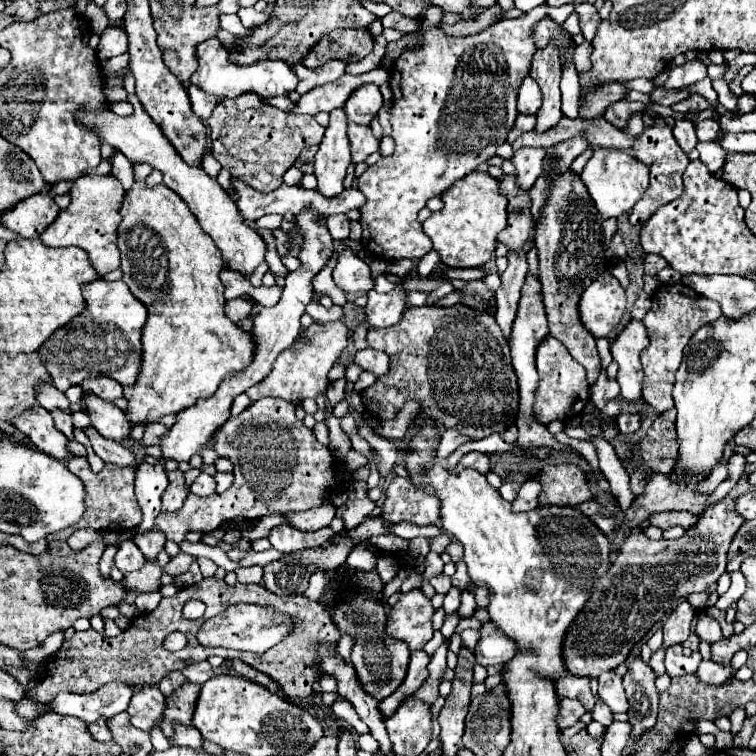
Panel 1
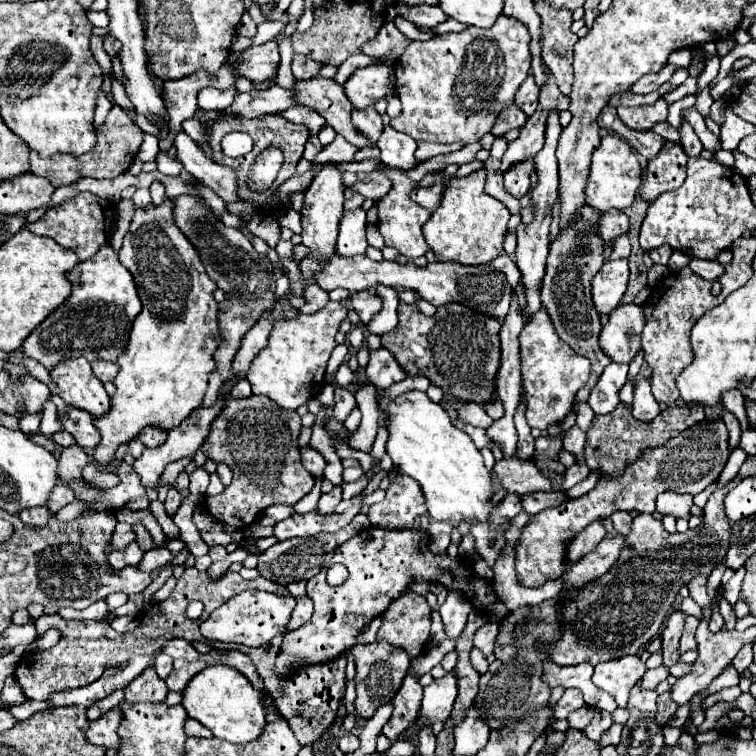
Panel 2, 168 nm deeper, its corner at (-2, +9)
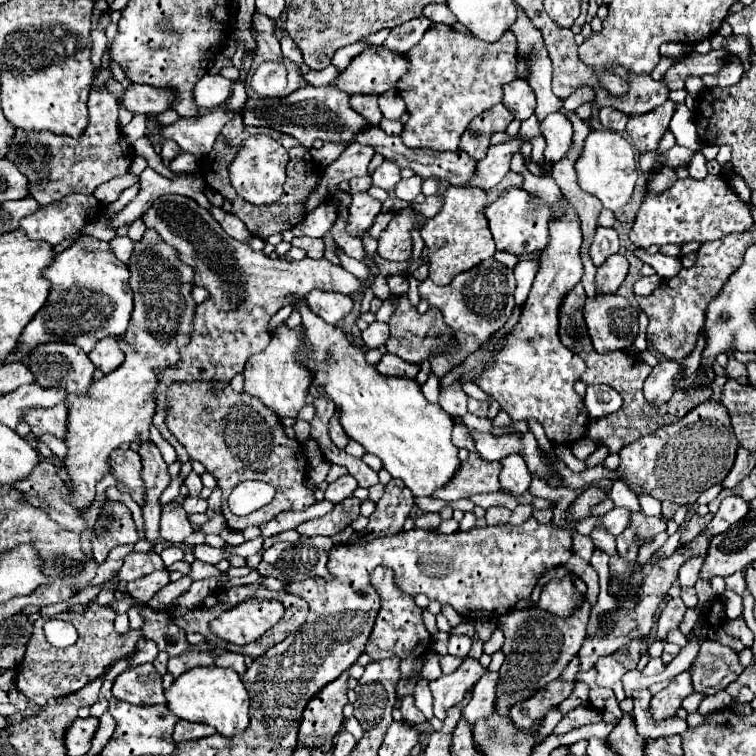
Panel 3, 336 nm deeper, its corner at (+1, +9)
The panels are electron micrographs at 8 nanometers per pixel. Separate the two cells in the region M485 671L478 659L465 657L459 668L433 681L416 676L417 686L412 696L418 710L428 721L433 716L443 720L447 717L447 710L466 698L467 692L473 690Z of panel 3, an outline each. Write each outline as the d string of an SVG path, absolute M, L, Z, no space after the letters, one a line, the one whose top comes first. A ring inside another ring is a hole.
M465 657L455 671L429 681L434 716L439 720L447 717L447 710L466 698L485 671L478 659Z
M421 675L416 676L417 686L415 686L415 692L412 696L416 702L418 710L423 712L426 720L430 720L433 716L433 699L429 689L429 680Z

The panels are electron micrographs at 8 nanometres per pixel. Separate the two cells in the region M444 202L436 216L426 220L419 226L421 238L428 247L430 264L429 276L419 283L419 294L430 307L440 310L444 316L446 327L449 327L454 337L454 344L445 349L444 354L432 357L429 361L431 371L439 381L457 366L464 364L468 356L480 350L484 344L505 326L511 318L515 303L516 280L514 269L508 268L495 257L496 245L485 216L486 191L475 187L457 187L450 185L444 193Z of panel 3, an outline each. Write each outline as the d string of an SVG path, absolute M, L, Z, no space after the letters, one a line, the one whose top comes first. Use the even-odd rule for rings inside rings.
M450 185L436 216L419 226L421 238L428 247L429 278L439 286L448 286L457 274L474 268L485 259L494 257L496 245L485 216L486 191L475 187Z
M495 257L457 274L448 286L439 286L427 277L418 287L420 296L427 300L428 305L440 310L446 327L449 327L454 337L454 344L449 345L444 354L428 360L432 373L439 381L492 339L505 326L516 308L514 269L508 268Z

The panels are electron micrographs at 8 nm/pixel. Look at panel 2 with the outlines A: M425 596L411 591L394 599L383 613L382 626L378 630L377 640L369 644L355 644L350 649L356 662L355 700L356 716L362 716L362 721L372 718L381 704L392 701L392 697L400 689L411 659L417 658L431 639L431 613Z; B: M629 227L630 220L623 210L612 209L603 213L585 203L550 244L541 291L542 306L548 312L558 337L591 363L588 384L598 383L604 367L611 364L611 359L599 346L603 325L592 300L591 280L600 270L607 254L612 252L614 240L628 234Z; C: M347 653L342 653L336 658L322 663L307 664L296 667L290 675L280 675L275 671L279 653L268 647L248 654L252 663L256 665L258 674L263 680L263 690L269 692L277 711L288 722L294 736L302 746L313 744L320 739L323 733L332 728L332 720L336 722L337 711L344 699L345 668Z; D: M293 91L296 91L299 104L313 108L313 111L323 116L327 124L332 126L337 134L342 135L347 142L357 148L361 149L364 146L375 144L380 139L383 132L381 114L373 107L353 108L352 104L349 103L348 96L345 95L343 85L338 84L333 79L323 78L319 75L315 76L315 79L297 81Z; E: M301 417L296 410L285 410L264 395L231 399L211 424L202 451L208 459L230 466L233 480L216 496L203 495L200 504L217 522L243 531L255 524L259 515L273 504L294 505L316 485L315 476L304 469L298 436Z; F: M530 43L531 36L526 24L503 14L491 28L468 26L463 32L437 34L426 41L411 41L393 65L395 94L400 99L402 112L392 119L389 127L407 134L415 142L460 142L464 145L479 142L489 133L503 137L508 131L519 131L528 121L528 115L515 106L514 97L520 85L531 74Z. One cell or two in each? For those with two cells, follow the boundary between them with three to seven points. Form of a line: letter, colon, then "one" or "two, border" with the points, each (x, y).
A: two, border (377, 639), (383, 639), (402, 648), (411, 658)
B: two, border (603, 213), (598, 221), (596, 232), (604, 240), (603, 249), (606, 254)
C: one
D: two, border (353, 108), (350, 113), (351, 123), (370, 144)
E: one
F: two, border (514, 105), (508, 106), (498, 116), (490, 130), (491, 132)

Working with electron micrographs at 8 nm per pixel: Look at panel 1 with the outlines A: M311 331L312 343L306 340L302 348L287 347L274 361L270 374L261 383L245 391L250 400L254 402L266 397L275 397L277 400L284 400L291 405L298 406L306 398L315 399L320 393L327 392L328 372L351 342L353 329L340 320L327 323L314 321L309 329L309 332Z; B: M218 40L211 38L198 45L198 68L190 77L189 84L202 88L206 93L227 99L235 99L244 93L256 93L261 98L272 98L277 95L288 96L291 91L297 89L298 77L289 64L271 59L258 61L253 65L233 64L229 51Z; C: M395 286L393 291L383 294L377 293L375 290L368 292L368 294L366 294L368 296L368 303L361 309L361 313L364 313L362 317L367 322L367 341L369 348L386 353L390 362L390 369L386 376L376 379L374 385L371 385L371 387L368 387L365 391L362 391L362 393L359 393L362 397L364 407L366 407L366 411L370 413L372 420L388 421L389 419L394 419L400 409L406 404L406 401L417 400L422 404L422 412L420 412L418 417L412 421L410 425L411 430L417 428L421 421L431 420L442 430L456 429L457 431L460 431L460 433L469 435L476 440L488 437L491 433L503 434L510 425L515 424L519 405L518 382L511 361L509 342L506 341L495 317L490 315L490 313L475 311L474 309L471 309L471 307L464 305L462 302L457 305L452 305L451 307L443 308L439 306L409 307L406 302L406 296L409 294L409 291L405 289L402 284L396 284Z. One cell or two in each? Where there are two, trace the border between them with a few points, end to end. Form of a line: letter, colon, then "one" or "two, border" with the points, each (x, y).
A: one
B: one
C: two, border (407, 306), (402, 312), (401, 318), (393, 325), (370, 328), (368, 330)

